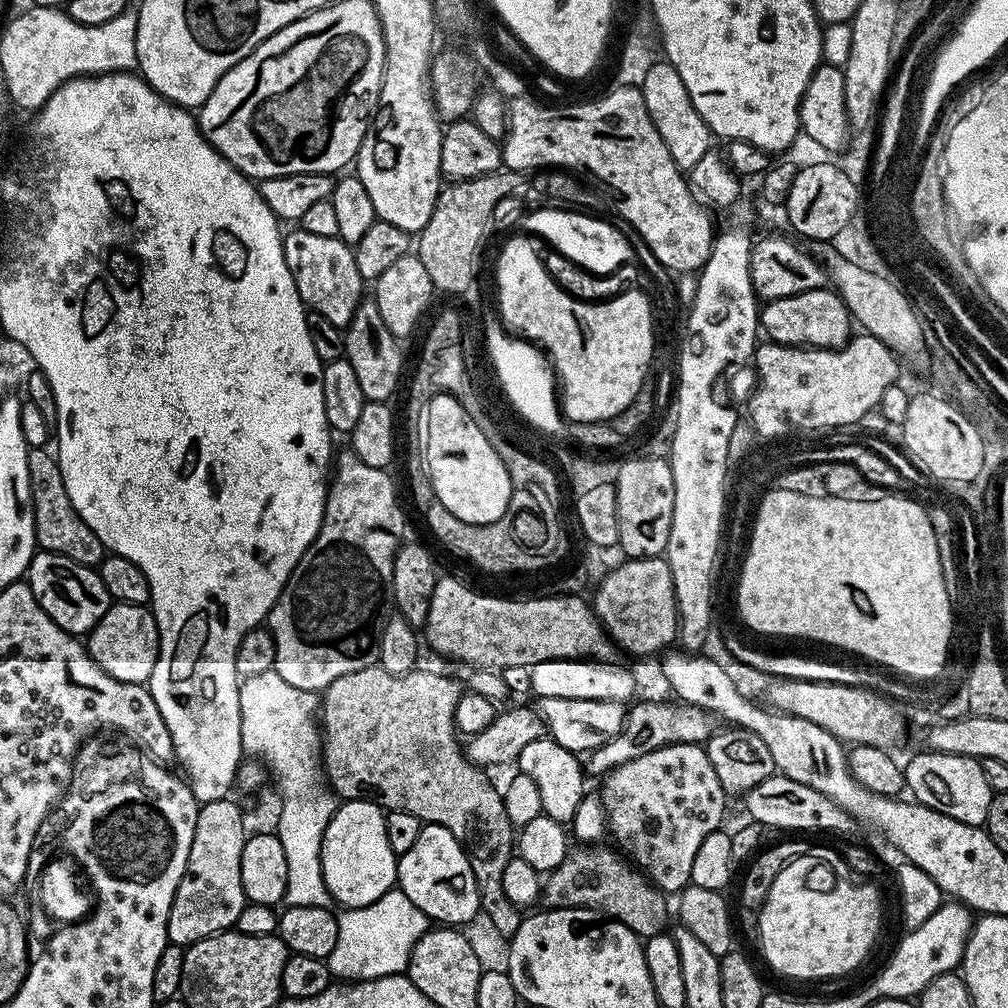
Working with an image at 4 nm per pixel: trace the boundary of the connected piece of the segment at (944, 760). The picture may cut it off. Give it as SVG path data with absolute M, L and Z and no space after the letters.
M923 750L904 768L907 791L913 792L915 803L925 804L927 808L938 810L958 822L983 825L986 810L990 810L993 798L992 787L986 782L984 765L968 756L942 754Z

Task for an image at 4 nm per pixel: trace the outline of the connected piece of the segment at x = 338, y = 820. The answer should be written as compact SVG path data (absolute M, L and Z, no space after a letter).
M345 800L337 807L336 813L324 831L320 861L322 874L332 895L333 901L344 908L361 908L370 906L382 898L382 894L393 891L397 883L396 866L398 857L390 850L390 842L386 839L386 812L372 800Z

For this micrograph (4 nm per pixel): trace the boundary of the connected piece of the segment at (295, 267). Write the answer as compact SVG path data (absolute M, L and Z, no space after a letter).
M302 226L293 228L296 228L293 232L283 233L284 257L302 302L311 311L322 314L322 318L326 318L326 322L335 328L347 329L350 318L354 318L354 310L358 310L360 301L366 296L366 282L362 274L358 274L358 262L354 262L353 249L339 236L310 234Z

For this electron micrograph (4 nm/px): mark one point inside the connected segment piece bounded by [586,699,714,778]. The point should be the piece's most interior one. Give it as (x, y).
(647, 725)

